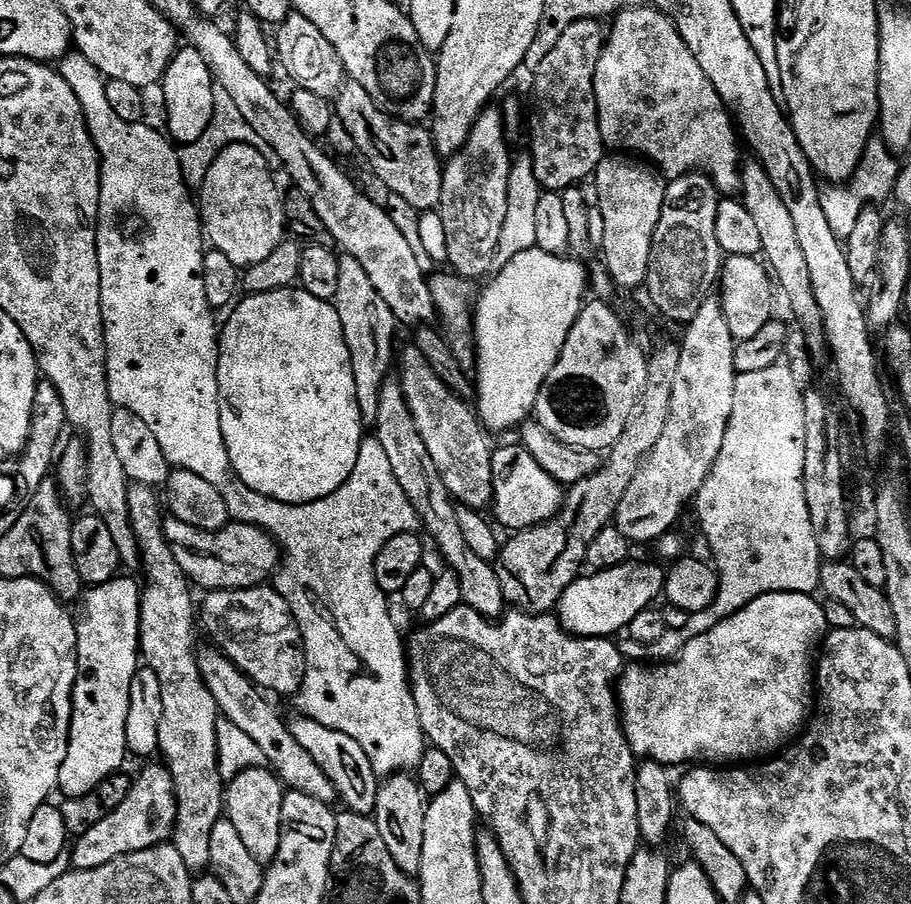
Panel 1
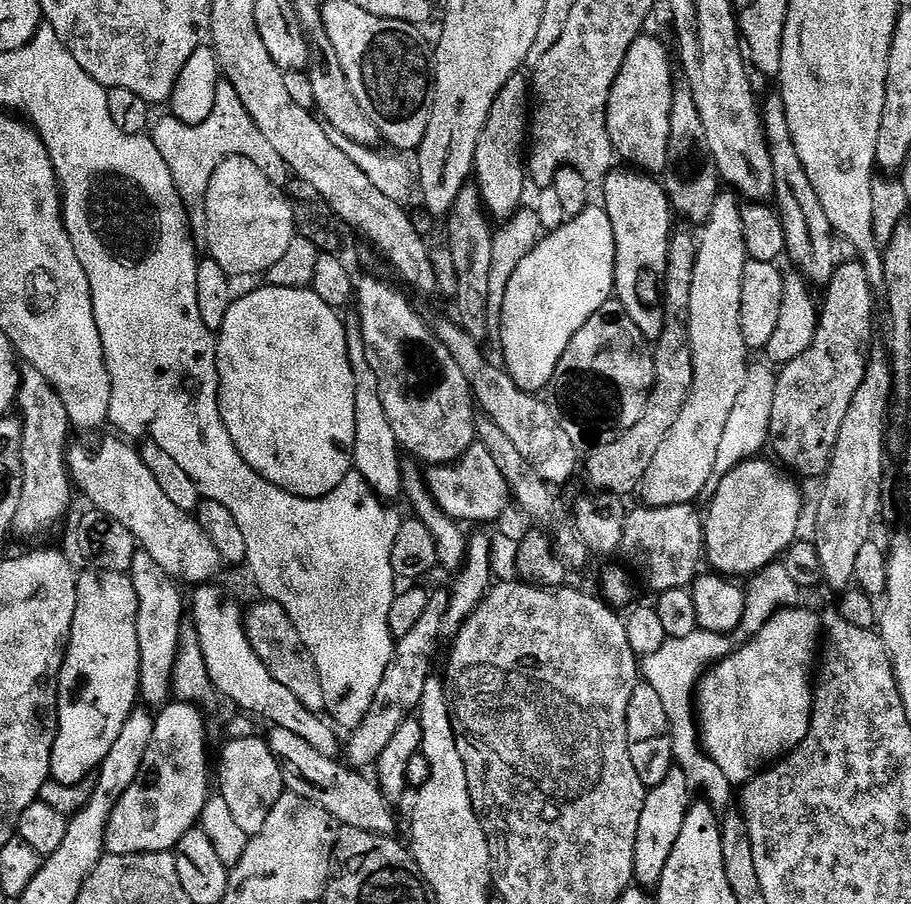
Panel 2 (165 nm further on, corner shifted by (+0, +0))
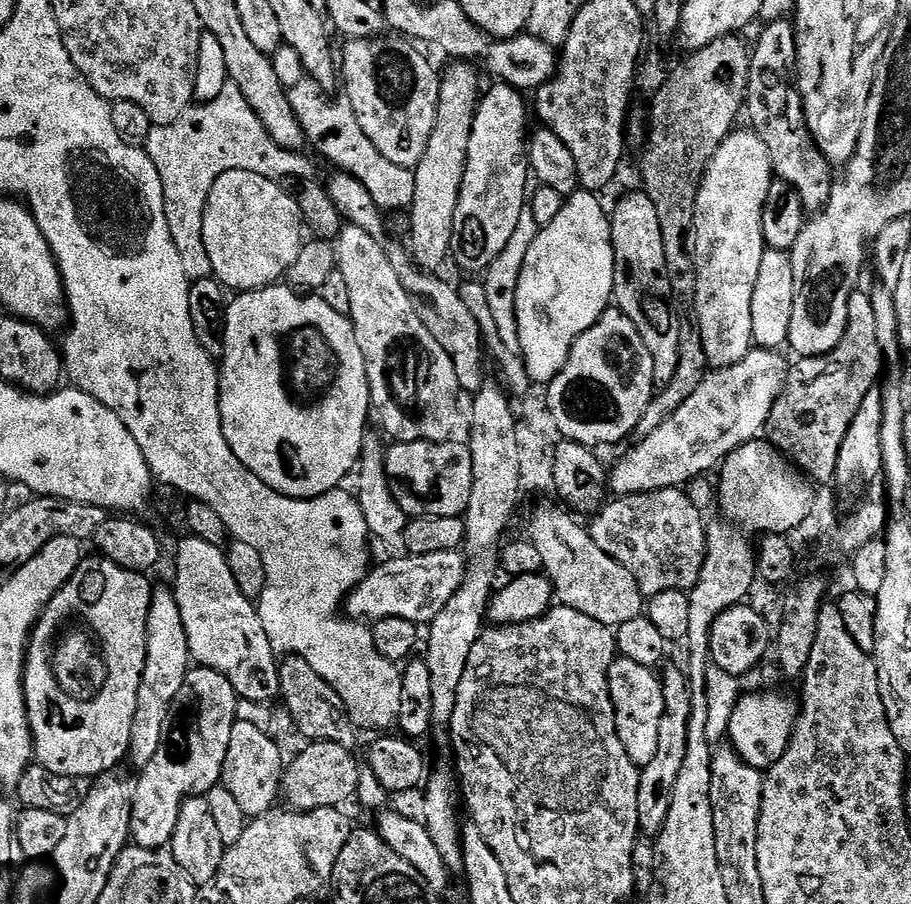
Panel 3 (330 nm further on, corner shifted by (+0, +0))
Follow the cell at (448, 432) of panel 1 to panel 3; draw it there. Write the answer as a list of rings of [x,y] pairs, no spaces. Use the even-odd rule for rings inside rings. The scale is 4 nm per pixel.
[[[345,223],[344,229],[334,241],[334,247],[338,269],[346,278],[347,289],[350,290],[349,317],[358,338],[358,346],[362,346],[362,358],[366,358],[366,378],[375,419],[377,416],[381,426],[393,436],[391,439],[401,444],[449,439],[456,428],[456,403],[462,395],[458,374],[450,354],[438,346],[438,338],[434,338],[434,334],[426,330],[426,322],[418,318],[412,296],[402,286],[385,245],[375,240],[366,230]]]

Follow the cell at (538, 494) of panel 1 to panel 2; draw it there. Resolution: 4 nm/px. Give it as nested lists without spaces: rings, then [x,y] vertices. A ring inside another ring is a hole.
[[[474,443],[462,454],[455,464],[437,464],[429,467],[426,479],[434,502],[457,522],[473,520],[476,526],[484,526],[487,520],[496,520],[510,505],[508,484],[502,470],[498,470],[496,457],[482,443]]]

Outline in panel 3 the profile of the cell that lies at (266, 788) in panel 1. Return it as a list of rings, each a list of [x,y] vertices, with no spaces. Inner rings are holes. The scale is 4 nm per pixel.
[[[244,718],[237,719],[234,730],[230,730],[230,750],[226,750],[222,787],[230,790],[245,816],[255,818],[273,811],[275,804],[272,803],[282,792],[285,767],[286,756],[284,760],[279,746],[258,725]]]

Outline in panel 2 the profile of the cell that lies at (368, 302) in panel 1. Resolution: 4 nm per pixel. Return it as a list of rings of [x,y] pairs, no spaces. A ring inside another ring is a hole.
[[[359,327],[348,328],[348,353],[350,366],[354,370],[354,454],[352,463],[355,471],[366,478],[372,491],[384,502],[400,500],[403,490],[402,449],[394,438],[390,418],[386,418],[386,406],[382,406],[382,394],[378,386],[378,374],[366,358],[366,346]]]

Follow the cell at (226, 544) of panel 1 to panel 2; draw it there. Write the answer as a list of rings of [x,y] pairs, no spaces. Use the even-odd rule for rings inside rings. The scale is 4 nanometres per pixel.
[[[112,436],[106,437],[97,448],[76,443],[69,447],[68,474],[75,491],[84,492],[95,511],[114,518],[114,522],[122,522],[122,526],[134,534],[142,551],[157,560],[162,570],[178,582],[199,586],[215,581],[222,561],[195,515],[183,512],[170,502],[146,468],[141,453],[132,449],[127,439]]]

